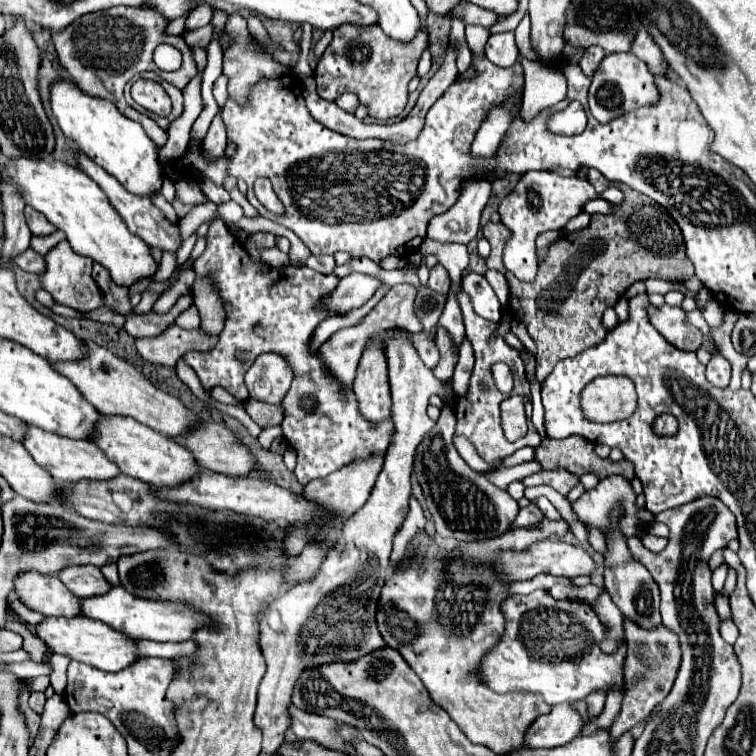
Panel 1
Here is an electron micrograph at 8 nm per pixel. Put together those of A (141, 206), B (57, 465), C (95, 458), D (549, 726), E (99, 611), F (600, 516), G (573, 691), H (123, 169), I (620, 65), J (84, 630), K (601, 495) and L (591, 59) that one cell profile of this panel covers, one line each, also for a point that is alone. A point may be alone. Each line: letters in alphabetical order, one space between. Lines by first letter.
A
B C
D
E
F K
G
H
I
J
L

